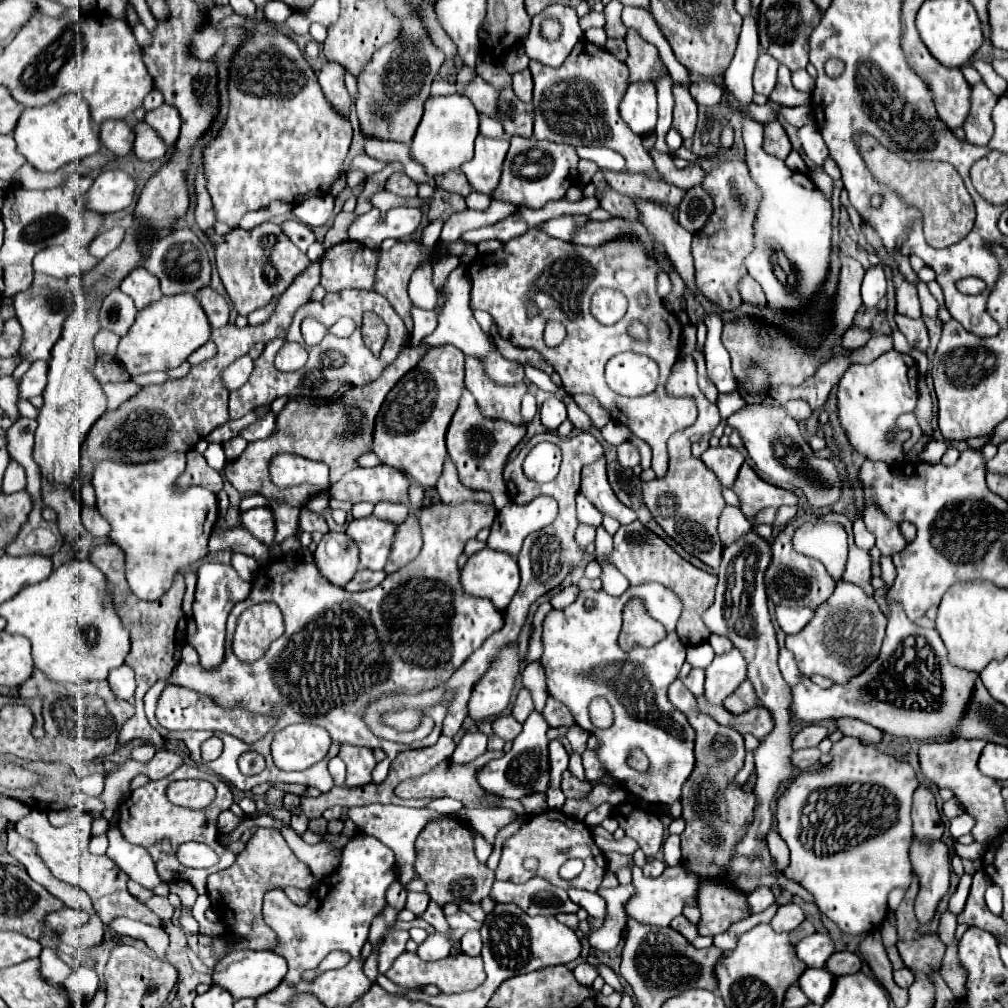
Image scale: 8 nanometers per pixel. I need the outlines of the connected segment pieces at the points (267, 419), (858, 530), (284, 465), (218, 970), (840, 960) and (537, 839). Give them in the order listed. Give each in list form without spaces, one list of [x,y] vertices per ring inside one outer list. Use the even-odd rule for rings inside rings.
[[[269,411],[263,419],[251,423],[247,429],[243,429],[239,435],[247,441],[259,441],[259,439],[267,439],[271,437],[271,433],[275,431],[275,425],[277,425],[277,413]]]
[[[857,517],[857,519],[853,521],[853,533],[855,533],[855,543],[857,543],[859,547],[871,549],[871,547],[875,545],[875,535],[865,527],[865,523],[863,523],[861,517]]]
[[[277,453],[269,463],[269,475],[273,485],[279,489],[295,487],[295,485],[315,485],[319,487],[317,497],[329,497],[329,467],[325,463],[309,461],[305,457],[297,457],[291,453]]]
[[[229,947],[229,955],[223,957],[213,971],[213,981],[225,987],[235,999],[243,997],[257,999],[275,989],[283,981],[285,973],[287,973],[287,961],[275,951],[249,951],[249,949],[235,951],[233,947]]]
[[[841,951],[841,953],[833,953],[827,961],[827,971],[833,973],[835,977],[839,975],[849,975],[849,973],[857,973],[861,969],[861,959],[857,953],[849,953],[849,951]]]
[[[547,809],[545,813],[533,815],[529,821],[525,821],[521,825],[521,829],[513,837],[505,839],[503,855],[501,855],[501,861],[499,861],[499,867],[497,867],[495,875],[501,881],[513,881],[513,883],[525,883],[531,877],[541,877],[541,879],[547,879],[549,883],[557,885],[557,887],[563,887],[563,889],[577,887],[577,889],[585,889],[585,891],[597,891],[599,885],[601,885],[605,867],[607,867],[605,855],[595,845],[593,833],[589,831],[589,827],[583,821],[573,821],[571,817],[565,817],[565,813],[561,813],[559,809]],[[529,857],[539,859],[537,871],[527,871],[523,867],[523,861],[529,859]],[[573,857],[583,859],[585,869],[575,879],[565,881],[565,879],[561,879],[559,869],[565,861],[569,861]]]

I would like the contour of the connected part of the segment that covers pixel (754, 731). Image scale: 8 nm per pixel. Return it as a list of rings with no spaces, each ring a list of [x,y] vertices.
[[[705,697],[697,699],[699,709],[703,713],[707,713],[709,717],[713,717],[717,723],[733,727],[739,733],[751,733],[759,741],[762,741],[773,729],[773,721],[767,709],[759,707],[759,709],[751,709],[751,713],[741,713],[741,715],[733,715],[729,711],[725,711],[723,705],[709,705],[709,701],[705,701]]]

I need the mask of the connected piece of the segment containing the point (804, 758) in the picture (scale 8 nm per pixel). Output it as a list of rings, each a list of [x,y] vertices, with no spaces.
[[[813,747],[813,749],[795,751],[791,759],[793,759],[793,763],[795,763],[799,769],[807,771],[807,769],[811,769],[811,767],[815,767],[815,765],[819,763],[819,757],[821,757],[821,751],[819,751],[817,747]]]

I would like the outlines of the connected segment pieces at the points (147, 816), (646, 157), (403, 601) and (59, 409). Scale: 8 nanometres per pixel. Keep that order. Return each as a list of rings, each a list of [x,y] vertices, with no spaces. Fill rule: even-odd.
[[[181,765],[173,775],[165,777],[165,779],[159,779],[159,781],[149,781],[147,785],[135,789],[129,799],[119,807],[119,829],[123,833],[123,837],[133,843],[133,845],[141,845],[149,851],[149,855],[153,857],[155,861],[155,867],[157,867],[157,873],[163,881],[189,881],[199,895],[207,893],[205,889],[205,881],[211,873],[215,871],[223,871],[227,867],[231,867],[235,862],[235,853],[229,849],[229,847],[223,847],[217,839],[219,839],[219,831],[217,831],[217,817],[221,811],[229,809],[233,803],[233,793],[229,789],[229,785],[219,779],[217,775],[213,773],[205,773],[197,767],[191,767],[191,765]],[[177,779],[207,779],[215,785],[217,789],[217,795],[215,795],[215,801],[205,807],[205,809],[185,809],[185,807],[179,807],[179,805],[173,805],[169,799],[167,799],[167,785],[171,781],[177,781]],[[185,841],[201,841],[205,845],[209,845],[217,855],[219,855],[219,863],[209,867],[209,869],[189,869],[189,867],[183,867],[177,857],[175,857],[175,851],[181,843]]]
[[[579,41],[563,65],[547,67],[539,61],[531,61],[529,69],[535,83],[535,139],[585,147],[609,147],[625,157],[629,171],[661,179],[651,155],[641,145],[641,137],[635,135],[619,115],[619,103],[629,87],[629,69],[625,63],[617,61],[603,47]]]
[[[439,503],[433,507],[421,507],[417,515],[423,531],[423,549],[419,557],[399,571],[387,575],[381,585],[369,591],[347,593],[345,589],[325,581],[325,577],[321,579],[321,573],[313,563],[299,563],[295,571],[289,571],[285,569],[283,559],[273,559],[265,569],[257,573],[253,593],[261,593],[263,601],[273,601],[279,605],[285,617],[283,637],[273,641],[267,655],[257,663],[241,663],[231,651],[231,635],[237,617],[255,601],[247,597],[245,601],[237,603],[227,619],[227,649],[221,665],[213,669],[203,669],[200,664],[187,665],[180,662],[165,681],[157,681],[147,691],[145,713],[151,727],[157,729],[163,739],[181,739],[187,745],[191,759],[195,763],[203,763],[201,743],[209,739],[211,733],[167,731],[155,721],[155,703],[167,683],[185,685],[201,693],[213,695],[221,705],[229,707],[243,701],[249,711],[257,713],[269,709],[271,703],[277,703],[283,707],[283,715],[277,721],[275,729],[283,729],[291,723],[303,721],[325,725],[333,739],[333,745],[321,763],[315,763],[307,771],[299,773],[285,773],[277,769],[269,753],[275,731],[269,731],[263,739],[251,745],[237,741],[237,737],[229,733],[213,733],[223,741],[223,753],[219,759],[205,765],[241,791],[251,791],[263,781],[281,781],[317,787],[323,793],[335,787],[333,777],[327,771],[329,759],[339,753],[339,745],[349,743],[371,749],[381,747],[387,757],[373,769],[373,779],[385,779],[396,754],[409,747],[379,739],[369,733],[369,729],[361,721],[361,713],[367,703],[371,699],[379,699],[391,693],[415,695],[423,689],[445,683],[453,675],[453,671],[457,671],[463,661],[483,645],[489,635],[503,627],[503,613],[489,599],[473,597],[463,591],[457,567],[457,559],[463,553],[465,543],[475,537],[483,527],[493,525],[497,515],[495,507],[485,507],[479,503],[449,507]],[[247,751],[257,751],[265,757],[267,767],[259,775],[241,777],[237,759]]]
[[[93,305],[81,319],[67,319],[63,325],[61,339],[53,347],[49,361],[49,383],[43,391],[43,407],[39,409],[39,427],[35,431],[35,449],[33,459],[41,467],[45,481],[59,485],[71,485],[73,477],[79,473],[79,443],[89,433],[91,425],[105,413],[107,399],[101,391],[99,381],[93,377],[91,369],[97,361],[93,351],[93,337],[99,331],[97,311],[99,305]]]

